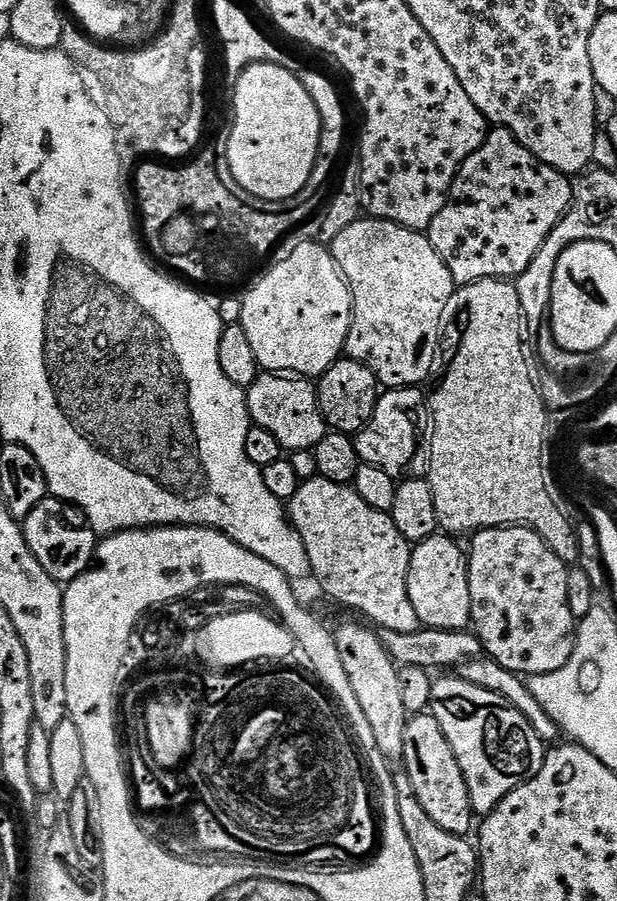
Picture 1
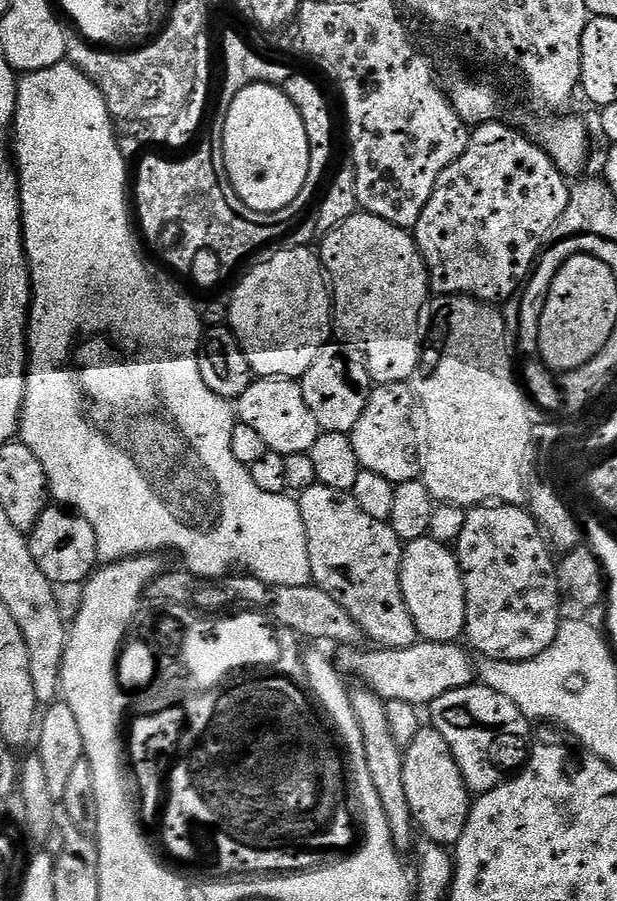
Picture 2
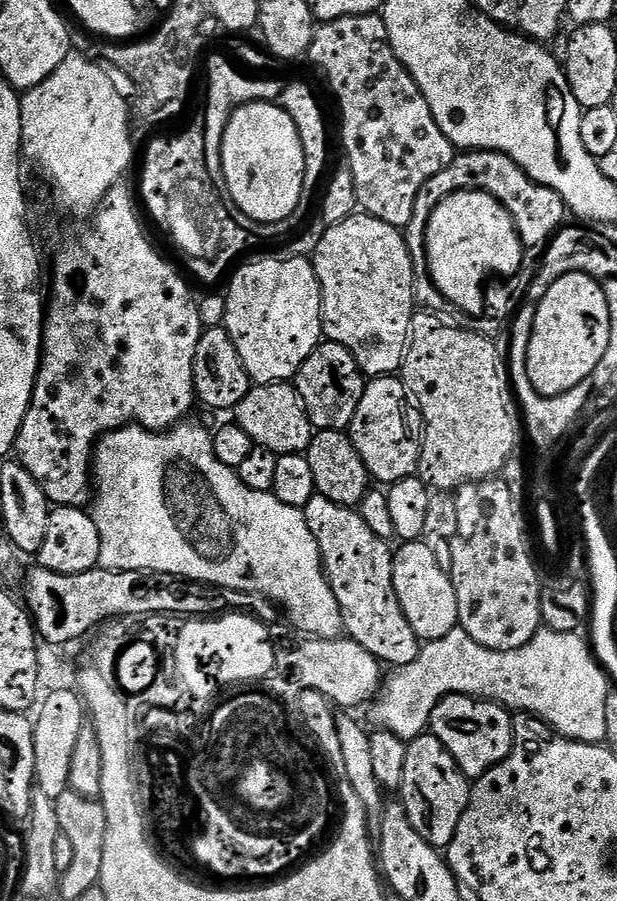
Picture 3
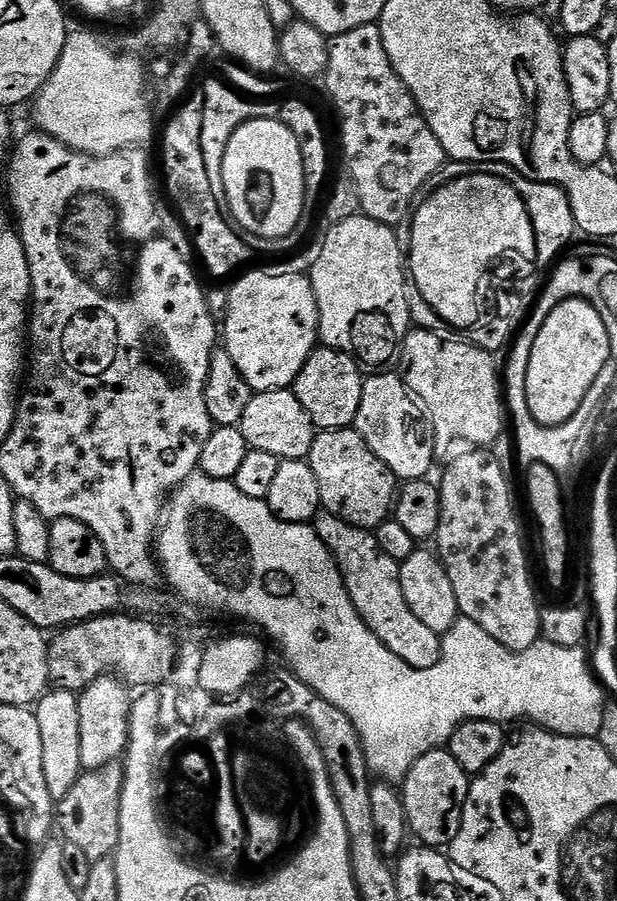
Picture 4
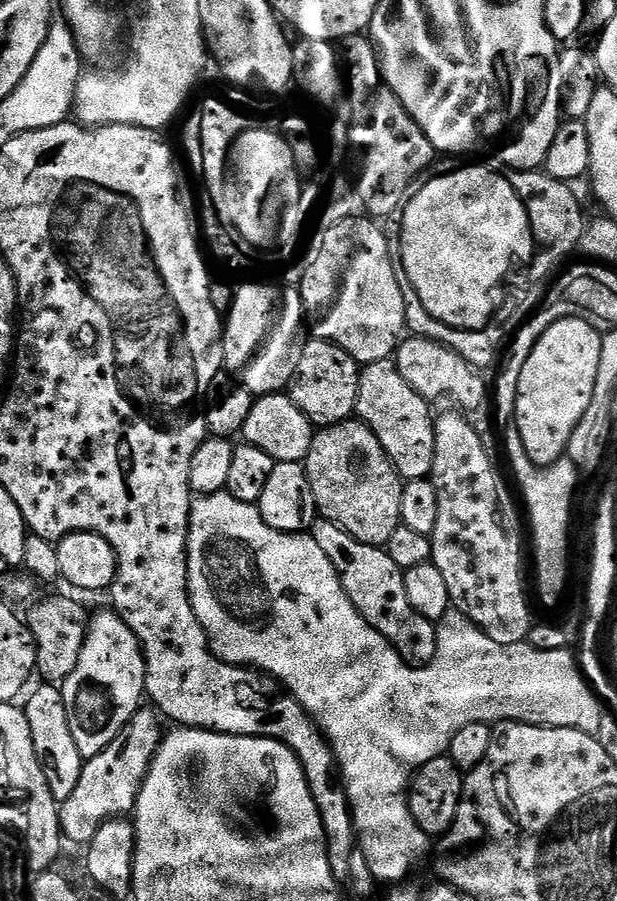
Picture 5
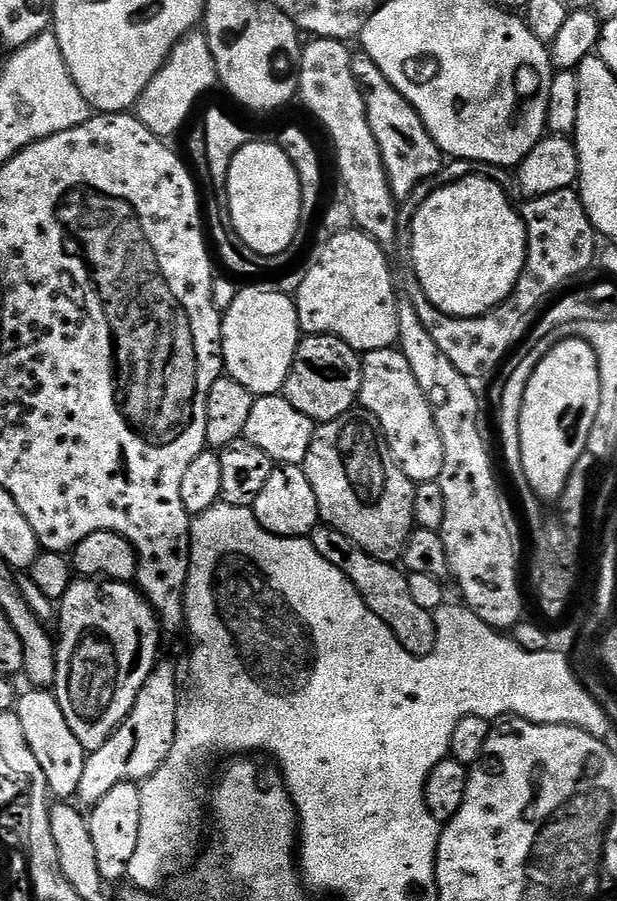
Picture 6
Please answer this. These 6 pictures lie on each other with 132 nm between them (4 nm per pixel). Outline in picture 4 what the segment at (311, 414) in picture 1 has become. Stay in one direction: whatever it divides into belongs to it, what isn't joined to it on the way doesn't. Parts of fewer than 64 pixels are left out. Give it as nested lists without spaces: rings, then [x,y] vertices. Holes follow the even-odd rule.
[[[292,390],[255,393],[250,406],[246,406],[246,414],[242,414],[238,427],[246,438],[249,449],[266,450],[266,454],[274,454],[280,461],[307,460],[318,431],[310,414],[306,414],[306,406],[298,402],[295,391]]]

